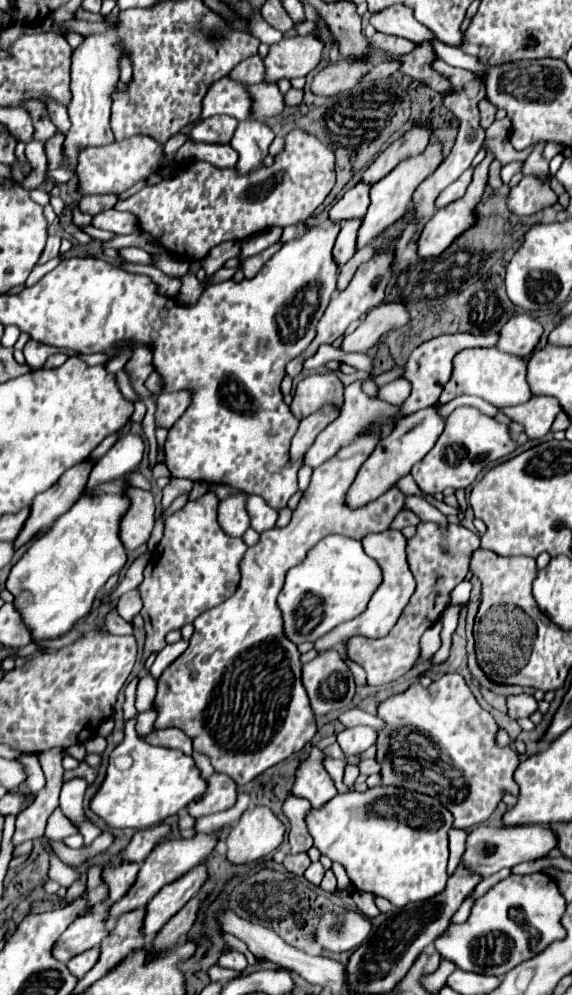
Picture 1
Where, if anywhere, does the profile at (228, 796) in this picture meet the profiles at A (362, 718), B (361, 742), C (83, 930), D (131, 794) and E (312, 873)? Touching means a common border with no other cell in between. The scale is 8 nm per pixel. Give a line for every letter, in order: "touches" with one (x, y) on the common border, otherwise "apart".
A: apart
B: apart
C: apart
D: touches (197, 796)
E: apart

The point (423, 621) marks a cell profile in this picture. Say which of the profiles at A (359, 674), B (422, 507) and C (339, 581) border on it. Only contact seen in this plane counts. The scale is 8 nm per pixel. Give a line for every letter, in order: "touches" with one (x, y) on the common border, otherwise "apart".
A: touches (360, 666)
B: touches (436, 524)
C: apart

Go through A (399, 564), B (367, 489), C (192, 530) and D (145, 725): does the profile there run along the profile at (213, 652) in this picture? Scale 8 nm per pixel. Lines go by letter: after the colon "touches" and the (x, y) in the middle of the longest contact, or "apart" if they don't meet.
A: touches (374, 532)
B: touches (354, 479)
C: touches (232, 593)
D: touches (154, 719)

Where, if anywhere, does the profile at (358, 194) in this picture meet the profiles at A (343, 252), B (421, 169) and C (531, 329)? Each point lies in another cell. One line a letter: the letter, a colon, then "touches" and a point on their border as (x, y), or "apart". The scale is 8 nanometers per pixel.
A: touches (350, 219)
B: touches (368, 203)
C: apart

